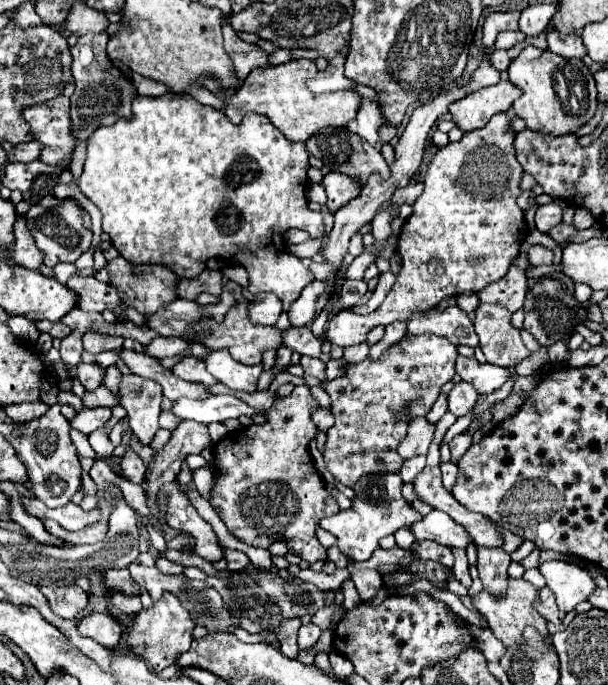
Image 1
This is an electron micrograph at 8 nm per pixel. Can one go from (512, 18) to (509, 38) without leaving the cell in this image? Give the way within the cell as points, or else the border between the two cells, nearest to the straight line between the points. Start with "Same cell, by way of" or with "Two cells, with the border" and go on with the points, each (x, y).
Two cells, with the border (494, 48), (496, 37), (502, 31), (519, 30)

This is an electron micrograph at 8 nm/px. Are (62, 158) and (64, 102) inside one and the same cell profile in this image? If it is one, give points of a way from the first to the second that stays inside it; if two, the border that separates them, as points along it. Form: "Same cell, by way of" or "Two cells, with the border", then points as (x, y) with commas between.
Same cell, by way of (64, 130)

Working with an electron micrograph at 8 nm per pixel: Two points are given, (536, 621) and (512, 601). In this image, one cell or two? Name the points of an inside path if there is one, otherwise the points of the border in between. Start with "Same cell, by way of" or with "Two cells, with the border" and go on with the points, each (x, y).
Same cell, by way of (523, 612)

